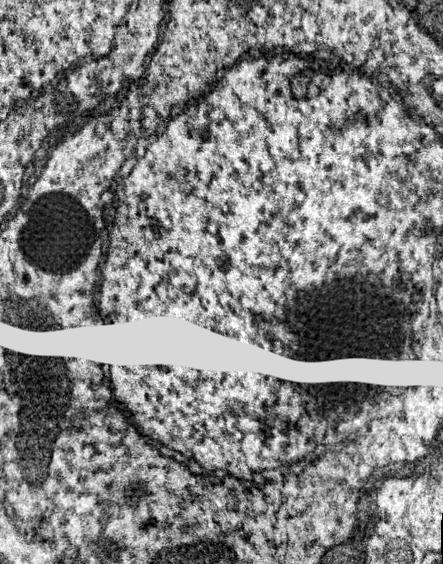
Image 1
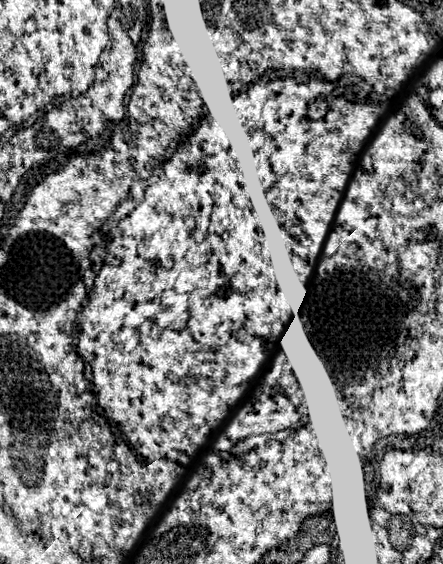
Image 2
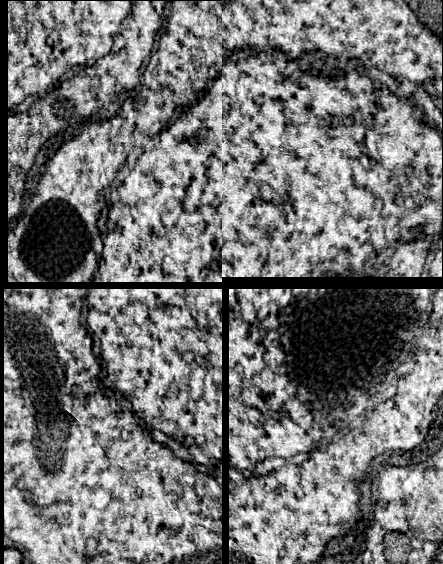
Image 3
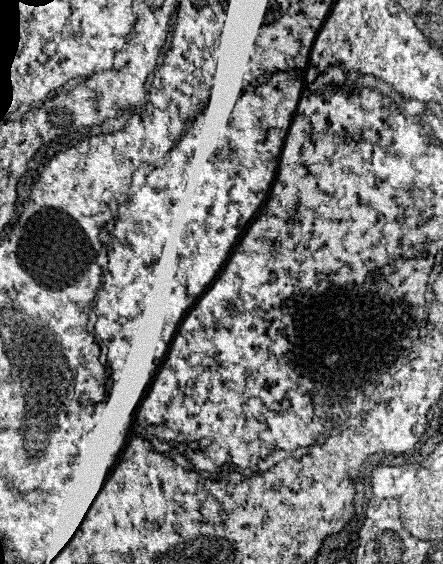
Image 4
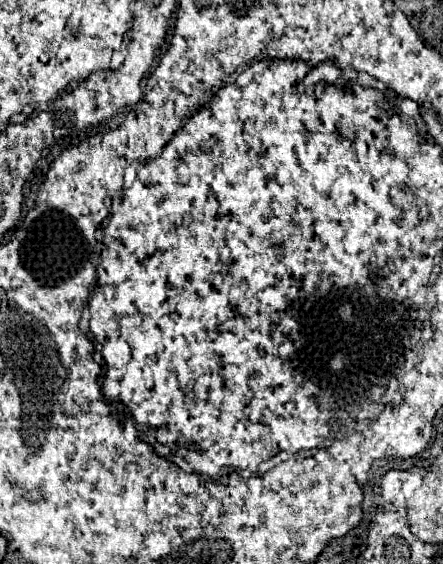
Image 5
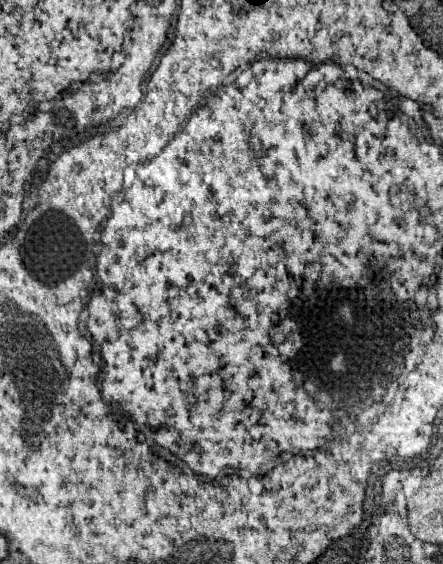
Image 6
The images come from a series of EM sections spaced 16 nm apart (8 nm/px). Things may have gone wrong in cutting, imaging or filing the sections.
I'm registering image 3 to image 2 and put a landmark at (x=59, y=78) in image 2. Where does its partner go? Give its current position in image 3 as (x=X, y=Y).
(x=73, y=47)

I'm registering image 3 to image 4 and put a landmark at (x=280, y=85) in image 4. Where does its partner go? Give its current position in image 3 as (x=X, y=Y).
(x=238, y=62)

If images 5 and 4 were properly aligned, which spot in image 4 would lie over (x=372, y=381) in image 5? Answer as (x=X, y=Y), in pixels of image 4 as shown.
(x=366, y=378)

